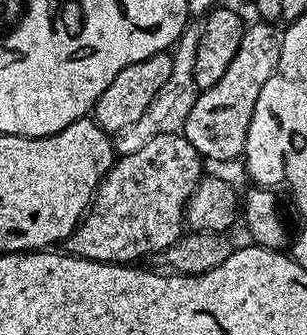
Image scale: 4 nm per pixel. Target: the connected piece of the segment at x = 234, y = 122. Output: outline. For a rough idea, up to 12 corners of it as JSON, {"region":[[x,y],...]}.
{"region":[[251,23],[184,135],[207,161],[239,159],[279,29]]}

